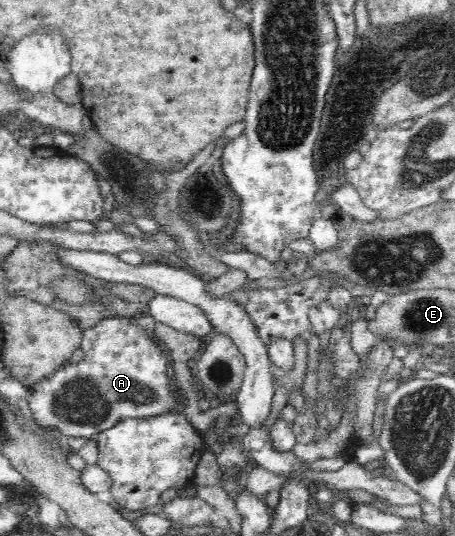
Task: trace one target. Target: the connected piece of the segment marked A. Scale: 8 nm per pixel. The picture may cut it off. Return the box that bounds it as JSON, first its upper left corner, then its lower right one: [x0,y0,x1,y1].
[29,313,182,439]

